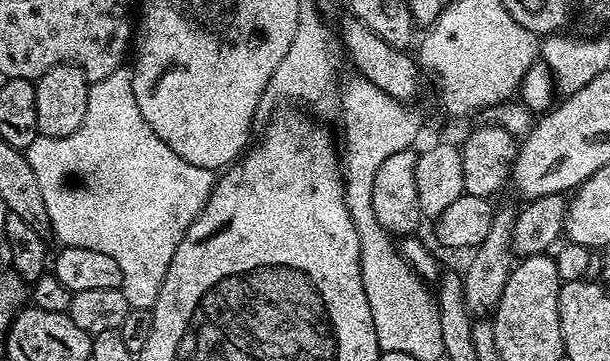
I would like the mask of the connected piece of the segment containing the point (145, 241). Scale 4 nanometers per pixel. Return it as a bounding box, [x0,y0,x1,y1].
[25,66,217,309]

